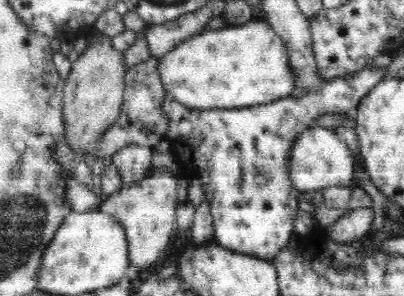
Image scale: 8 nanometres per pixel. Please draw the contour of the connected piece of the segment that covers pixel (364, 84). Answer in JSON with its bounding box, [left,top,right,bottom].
[161,67,386,264]

